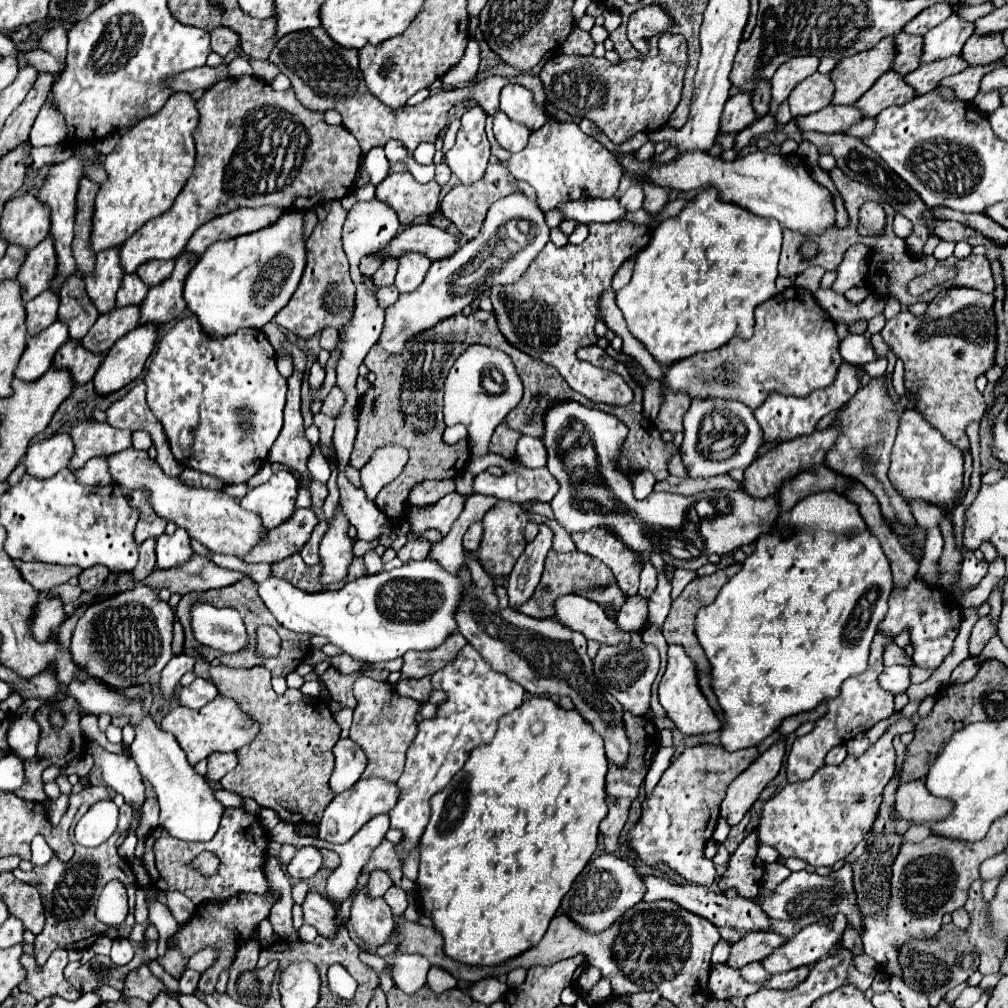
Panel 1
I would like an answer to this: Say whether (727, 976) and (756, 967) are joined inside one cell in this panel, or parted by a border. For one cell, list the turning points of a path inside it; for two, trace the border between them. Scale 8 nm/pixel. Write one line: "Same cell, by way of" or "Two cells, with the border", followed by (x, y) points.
Two cells, with the border (739, 968), (740, 974), (742, 975), (742, 977), (744, 977), (744, 979), (746, 979), (746, 981), (762, 985)

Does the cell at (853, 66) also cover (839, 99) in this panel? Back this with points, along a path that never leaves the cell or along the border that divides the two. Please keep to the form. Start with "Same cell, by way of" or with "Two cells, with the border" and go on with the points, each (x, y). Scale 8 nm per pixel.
Same cell, by way of (852, 83)

